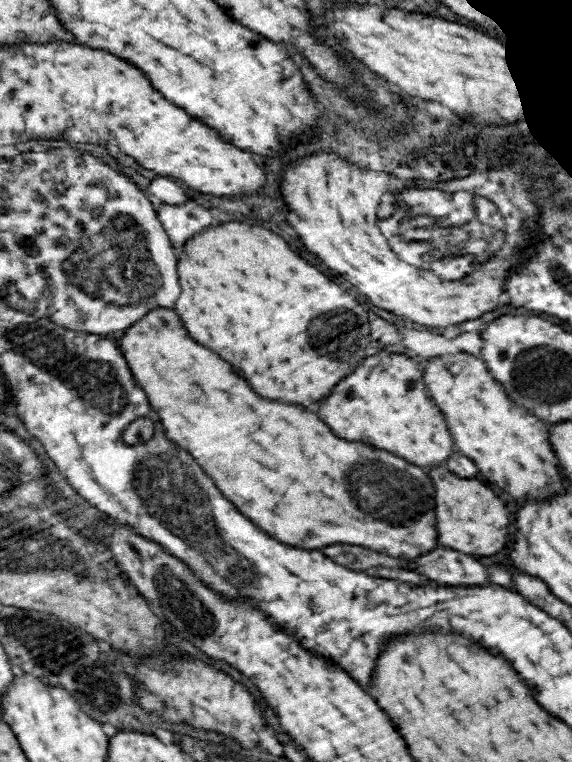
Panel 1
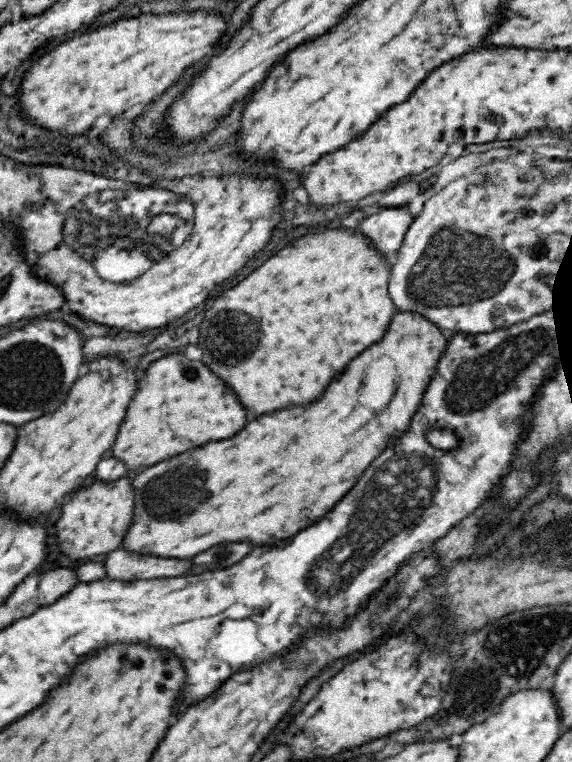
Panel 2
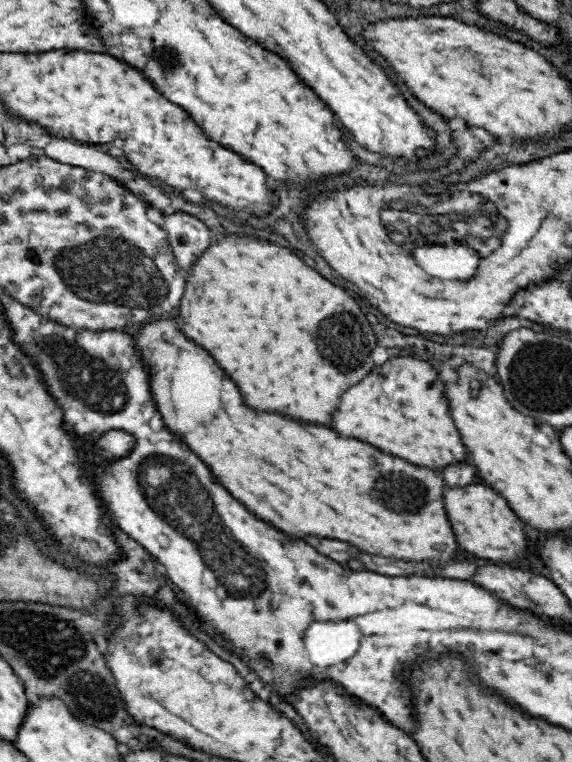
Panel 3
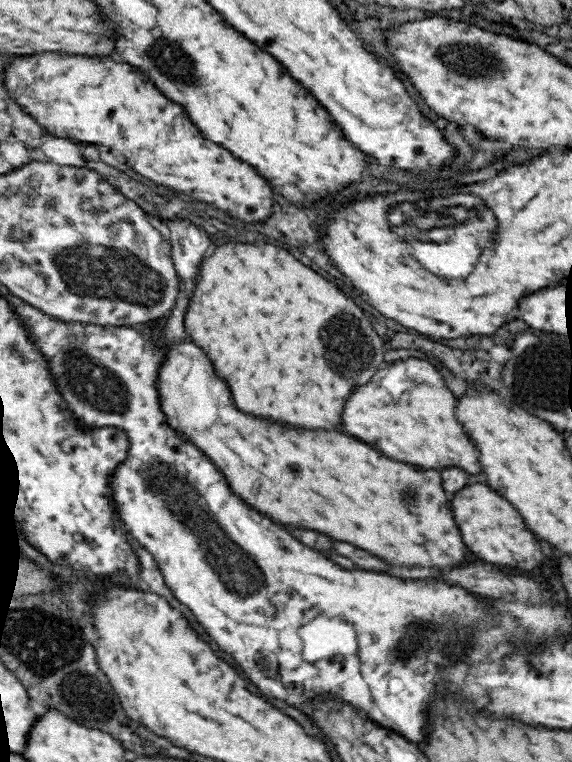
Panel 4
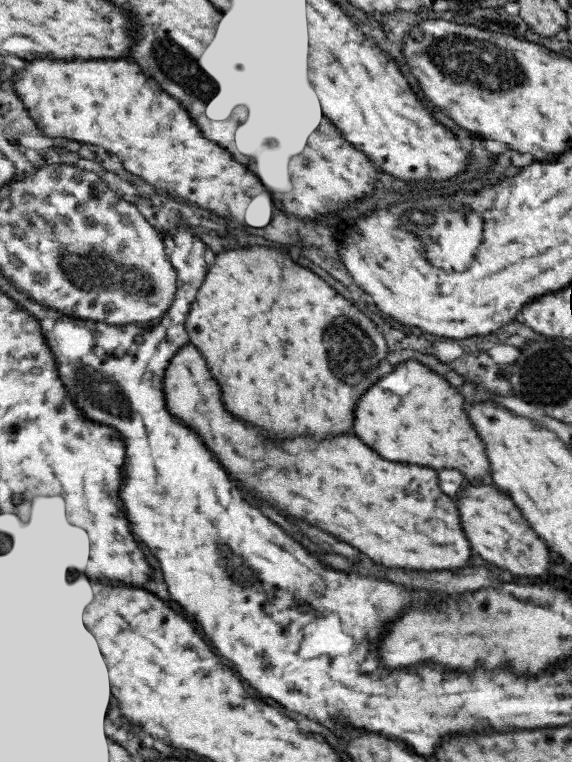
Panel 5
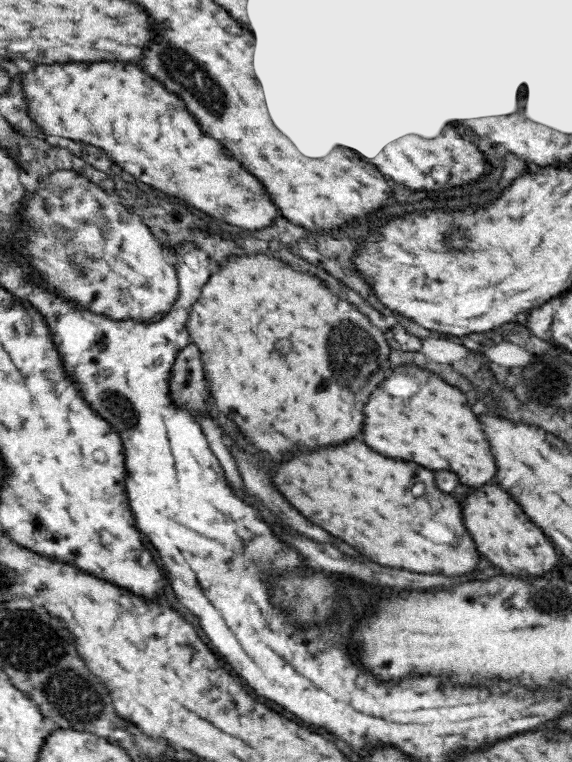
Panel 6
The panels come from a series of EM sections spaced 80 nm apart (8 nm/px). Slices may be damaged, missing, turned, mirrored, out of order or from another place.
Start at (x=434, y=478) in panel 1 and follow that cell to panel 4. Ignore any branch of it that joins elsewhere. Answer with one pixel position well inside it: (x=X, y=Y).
(x=489, y=525)

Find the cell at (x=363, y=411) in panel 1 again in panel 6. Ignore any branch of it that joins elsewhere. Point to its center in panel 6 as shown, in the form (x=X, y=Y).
(x=413, y=416)

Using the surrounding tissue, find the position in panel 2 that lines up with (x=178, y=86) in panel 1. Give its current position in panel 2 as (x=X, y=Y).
(x=393, y=86)

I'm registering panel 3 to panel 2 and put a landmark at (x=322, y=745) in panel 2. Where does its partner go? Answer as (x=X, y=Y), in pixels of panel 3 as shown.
(x=249, y=745)

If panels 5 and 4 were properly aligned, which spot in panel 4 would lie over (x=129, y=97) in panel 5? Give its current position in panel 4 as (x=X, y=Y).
(x=129, y=97)

